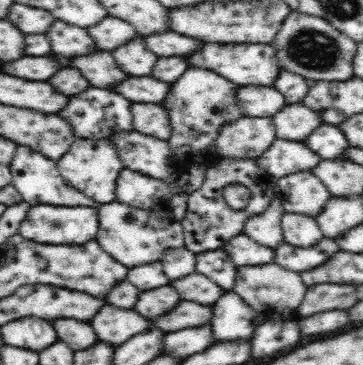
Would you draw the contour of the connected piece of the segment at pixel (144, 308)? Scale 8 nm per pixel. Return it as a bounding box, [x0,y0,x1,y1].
[134,287,180,319]

